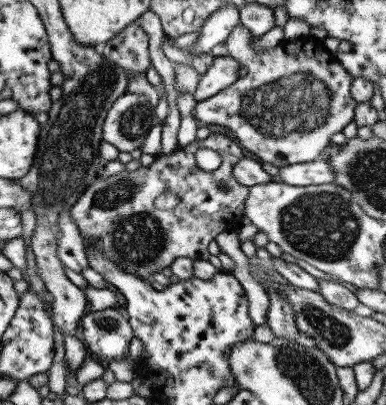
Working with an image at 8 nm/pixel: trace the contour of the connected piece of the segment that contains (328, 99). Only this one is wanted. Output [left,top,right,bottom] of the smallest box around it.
[195,23,358,168]

